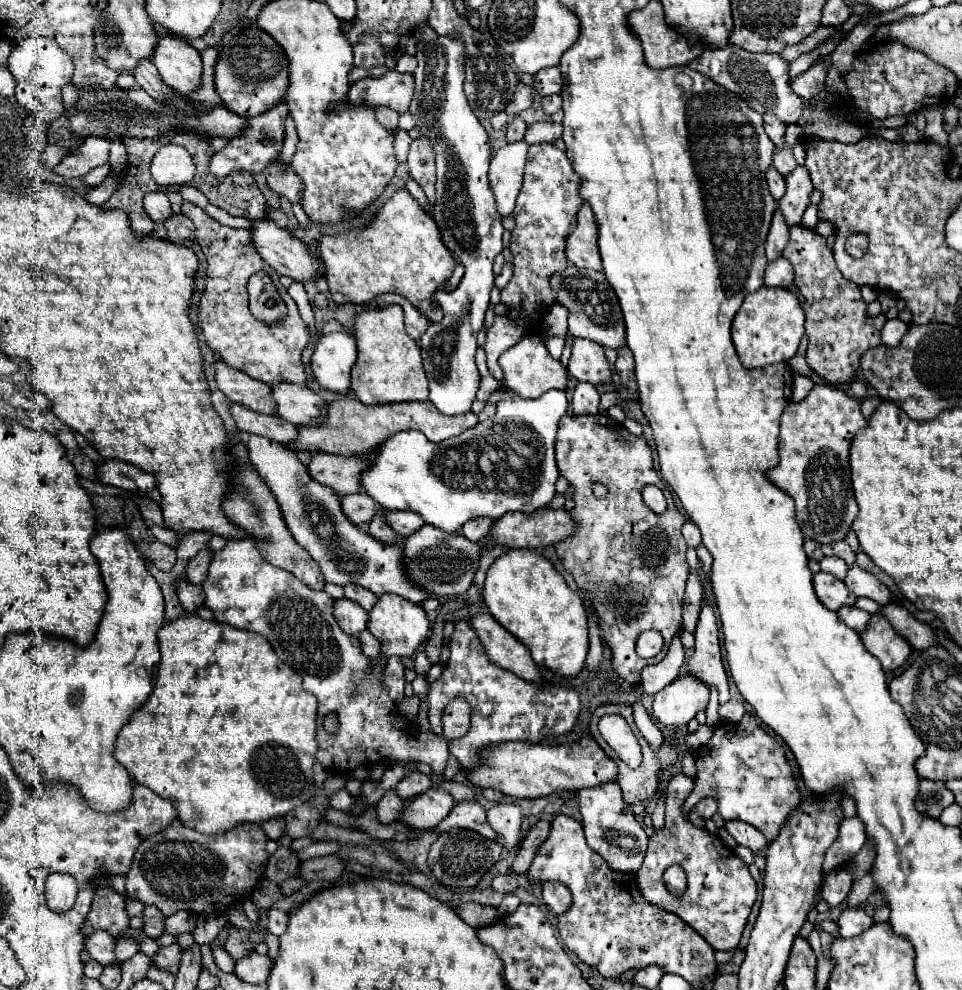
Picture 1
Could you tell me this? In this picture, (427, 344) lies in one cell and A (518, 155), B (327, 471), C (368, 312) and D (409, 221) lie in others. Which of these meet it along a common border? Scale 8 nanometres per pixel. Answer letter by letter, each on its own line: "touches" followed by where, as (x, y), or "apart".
A: touches (490, 188)
B: apart
C: touches (425, 372)
D: touches (441, 238)

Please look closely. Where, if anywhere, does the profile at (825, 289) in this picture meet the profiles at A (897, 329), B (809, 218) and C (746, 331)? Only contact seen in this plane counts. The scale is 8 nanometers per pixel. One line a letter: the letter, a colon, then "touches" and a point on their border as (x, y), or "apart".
A: touches (880, 332)
B: touches (805, 227)
C: touches (805, 319)

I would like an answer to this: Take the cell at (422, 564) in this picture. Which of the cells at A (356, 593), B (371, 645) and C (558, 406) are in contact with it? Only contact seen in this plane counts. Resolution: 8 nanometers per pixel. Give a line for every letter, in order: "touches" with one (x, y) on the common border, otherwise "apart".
A: apart
B: apart
C: touches (441, 528)

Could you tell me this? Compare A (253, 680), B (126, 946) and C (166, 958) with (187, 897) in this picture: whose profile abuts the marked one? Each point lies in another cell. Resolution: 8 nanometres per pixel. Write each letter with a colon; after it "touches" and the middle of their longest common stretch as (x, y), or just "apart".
A: touches (216, 832)
B: apart
C: apart

